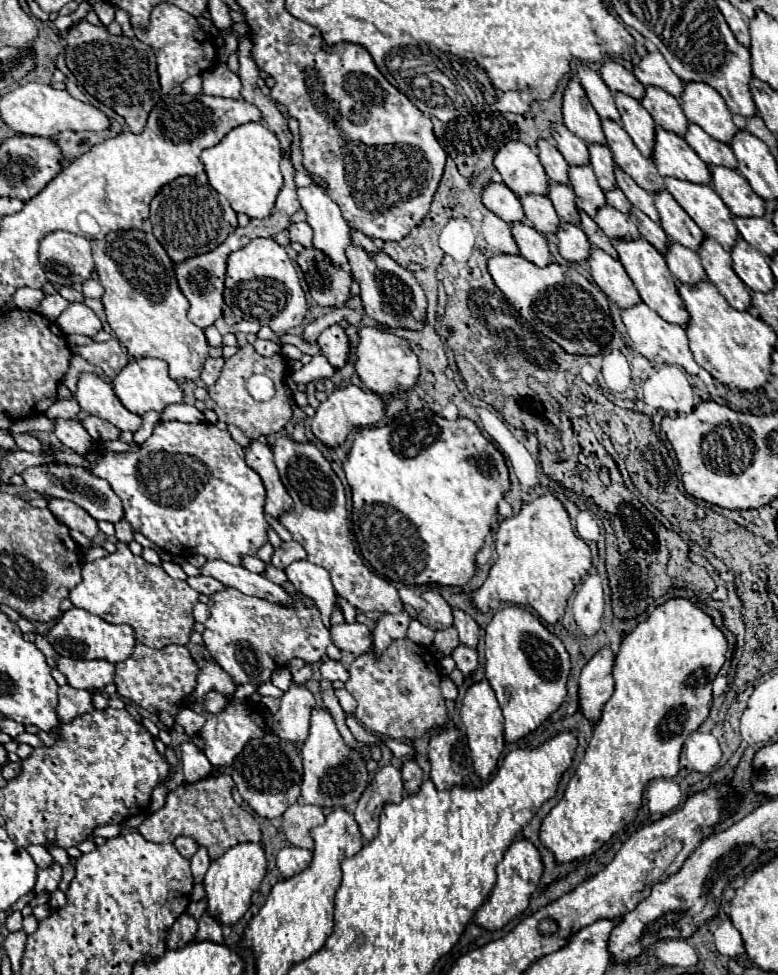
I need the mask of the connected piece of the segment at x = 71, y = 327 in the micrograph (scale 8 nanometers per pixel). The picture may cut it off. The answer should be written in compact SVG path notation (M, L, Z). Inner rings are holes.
M70 303L56 319L56 323L64 335L94 337L98 331L102 331L100 317L86 303Z

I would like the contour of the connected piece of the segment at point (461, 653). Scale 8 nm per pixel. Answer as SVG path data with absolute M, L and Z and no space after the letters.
M458 645L452 653L452 659L456 661L456 667L464 673L464 677L468 677L478 667L478 653L468 645Z

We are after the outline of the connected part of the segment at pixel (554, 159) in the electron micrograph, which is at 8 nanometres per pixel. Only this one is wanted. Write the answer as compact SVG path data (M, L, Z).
M540 139L538 141L538 159L546 171L546 175L550 177L550 181L554 183L564 183L568 185L568 163L564 161L562 153L546 139Z

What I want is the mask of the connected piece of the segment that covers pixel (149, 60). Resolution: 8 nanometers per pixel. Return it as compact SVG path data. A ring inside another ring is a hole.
M80 21L66 37L66 65L76 81L100 103L122 115L132 133L142 133L152 107L162 99L154 49L136 37L112 35L104 25Z

